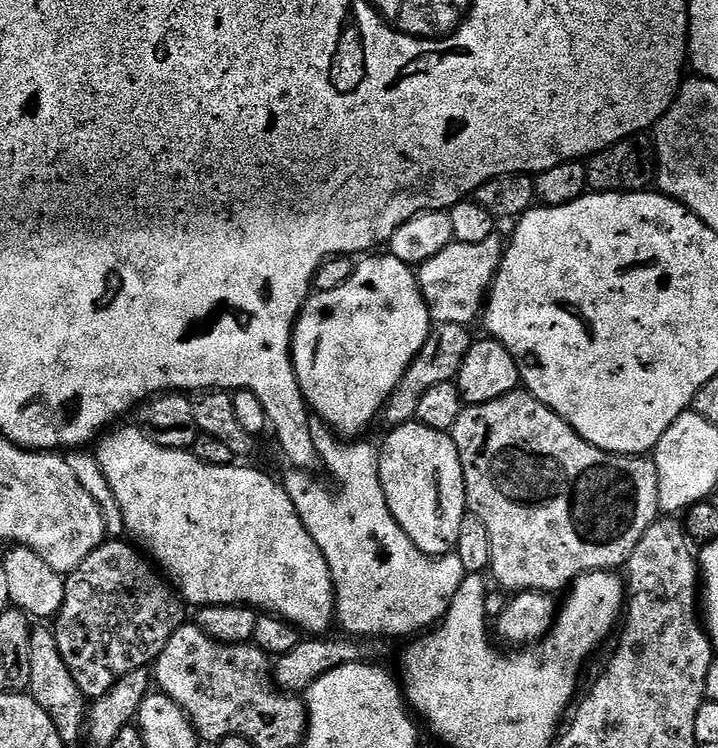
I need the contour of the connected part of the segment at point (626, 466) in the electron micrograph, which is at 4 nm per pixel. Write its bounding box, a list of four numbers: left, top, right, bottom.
[451,390,661,594]

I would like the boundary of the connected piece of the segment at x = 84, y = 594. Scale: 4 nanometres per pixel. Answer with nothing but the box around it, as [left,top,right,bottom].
[54,538,182,701]

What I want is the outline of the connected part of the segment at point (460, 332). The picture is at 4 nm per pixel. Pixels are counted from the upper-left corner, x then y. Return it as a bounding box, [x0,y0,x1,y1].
[382,324,474,425]

